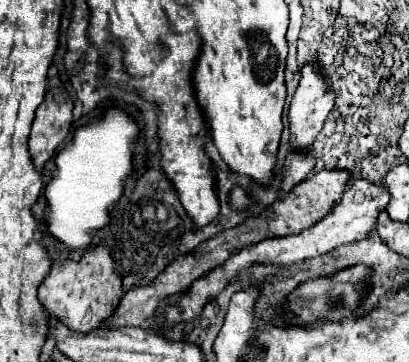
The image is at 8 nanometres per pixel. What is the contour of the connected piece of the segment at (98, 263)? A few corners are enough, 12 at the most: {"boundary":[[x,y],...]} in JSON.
{"boundary":[[109,248],[53,264],[39,302],[75,332],[119,306]]}

